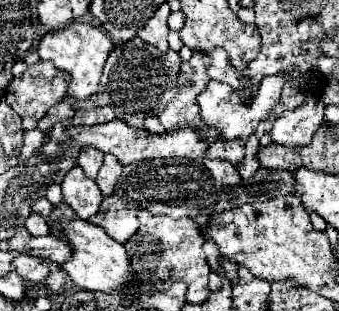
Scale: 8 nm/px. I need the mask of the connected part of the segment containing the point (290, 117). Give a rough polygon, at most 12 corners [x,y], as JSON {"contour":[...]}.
{"contour":[[323,100],[283,112],[271,130],[281,146],[307,146],[323,124]]}

